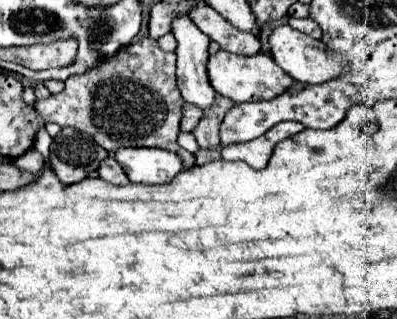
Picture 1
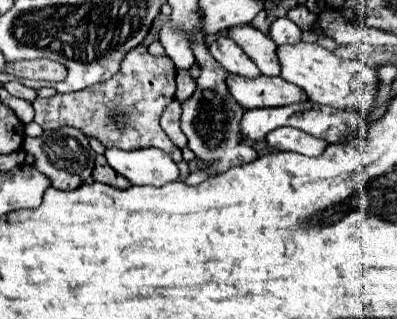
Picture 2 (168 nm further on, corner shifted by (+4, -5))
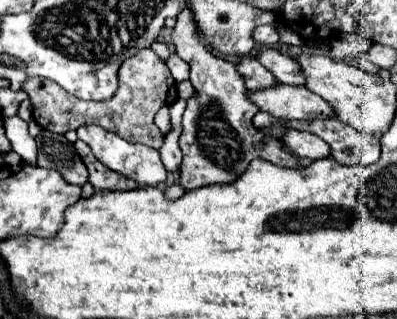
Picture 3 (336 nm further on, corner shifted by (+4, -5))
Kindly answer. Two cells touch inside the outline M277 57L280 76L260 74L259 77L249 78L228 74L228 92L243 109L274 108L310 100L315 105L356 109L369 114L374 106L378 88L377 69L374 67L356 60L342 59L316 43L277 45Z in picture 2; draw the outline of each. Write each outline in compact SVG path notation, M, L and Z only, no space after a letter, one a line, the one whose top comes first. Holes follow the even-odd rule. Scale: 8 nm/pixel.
M316 43L277 45L280 77L300 87L307 100L315 105L329 105L335 109L356 109L369 114L374 106L378 88L377 69L356 60L342 59L335 52Z
M229 73L228 92L243 109L274 108L307 101L307 95L300 87L280 76L269 77L260 74L249 78Z

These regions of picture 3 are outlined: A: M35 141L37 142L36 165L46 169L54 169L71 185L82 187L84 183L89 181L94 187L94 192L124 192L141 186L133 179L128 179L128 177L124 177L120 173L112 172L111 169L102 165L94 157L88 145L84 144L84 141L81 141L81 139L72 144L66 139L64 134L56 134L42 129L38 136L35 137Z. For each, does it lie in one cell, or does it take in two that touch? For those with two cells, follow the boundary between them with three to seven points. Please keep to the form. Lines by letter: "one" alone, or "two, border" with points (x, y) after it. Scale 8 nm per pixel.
A: two, border (75, 144), (76, 153), (87, 170), (88, 180)

